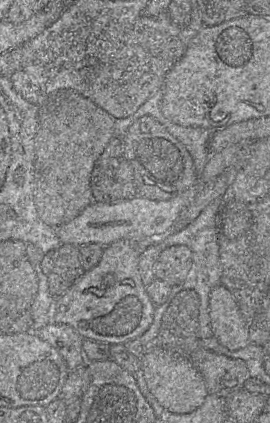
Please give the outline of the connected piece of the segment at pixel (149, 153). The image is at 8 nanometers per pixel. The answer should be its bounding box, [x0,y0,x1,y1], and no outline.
[122,116,199,200]

